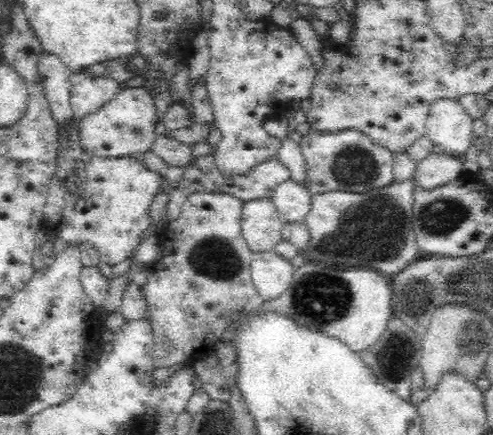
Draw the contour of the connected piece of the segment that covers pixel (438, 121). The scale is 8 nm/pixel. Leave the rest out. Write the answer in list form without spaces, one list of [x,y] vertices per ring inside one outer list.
[[[436,101],[430,108],[425,134],[444,154],[467,160],[473,142],[472,121],[461,103]]]

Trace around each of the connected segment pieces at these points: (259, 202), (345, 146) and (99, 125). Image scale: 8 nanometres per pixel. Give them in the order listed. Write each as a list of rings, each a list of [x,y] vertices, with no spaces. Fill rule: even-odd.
[[[269,197],[243,201],[240,234],[252,253],[264,253],[281,239],[283,222]]]
[[[338,129],[332,133],[312,130],[302,137],[300,149],[308,160],[305,186],[312,192],[334,189],[363,193],[370,189],[384,189],[395,180],[392,151],[358,130]]]
[[[133,84],[123,86],[98,112],[80,119],[82,143],[92,153],[103,157],[121,157],[150,151],[158,135],[154,101],[145,90]]]

